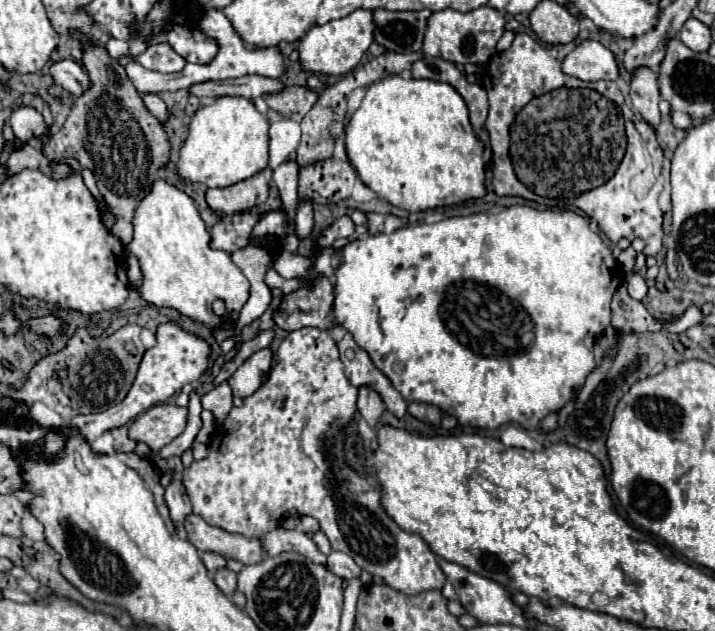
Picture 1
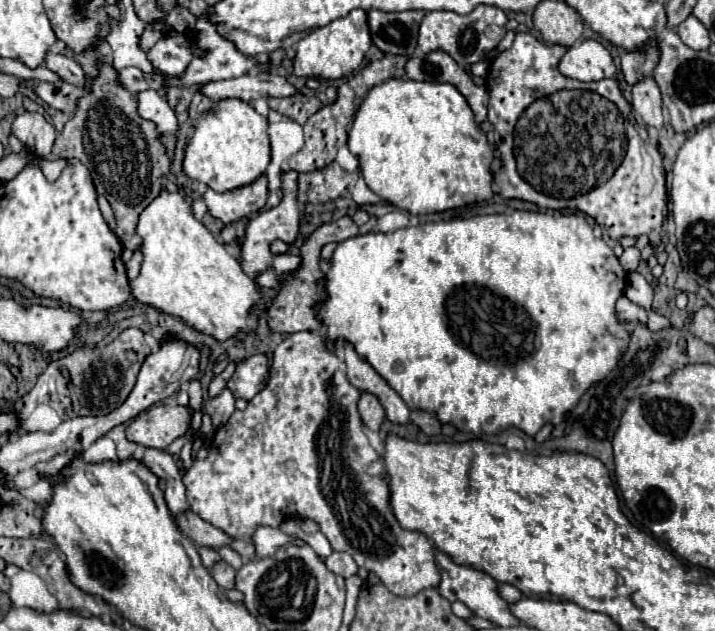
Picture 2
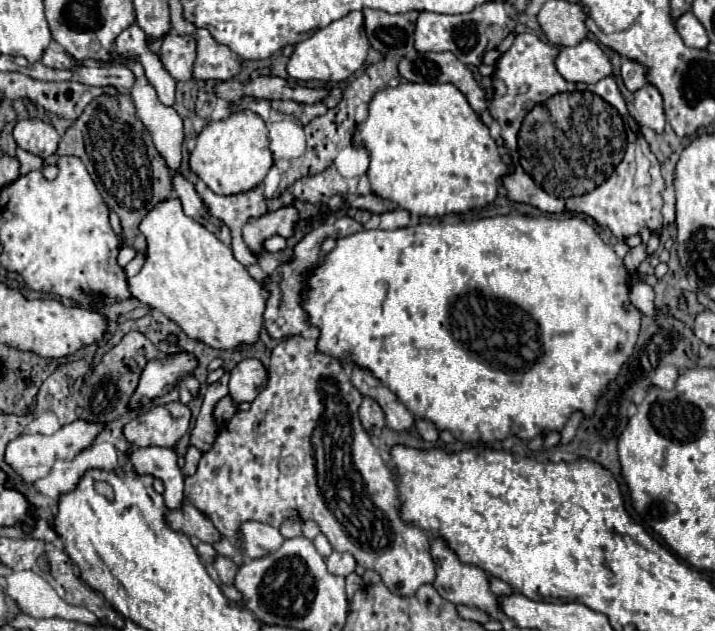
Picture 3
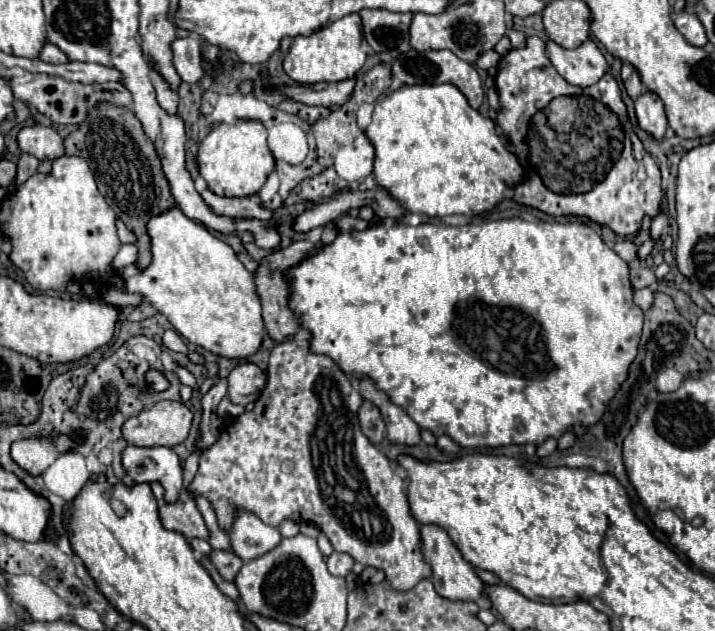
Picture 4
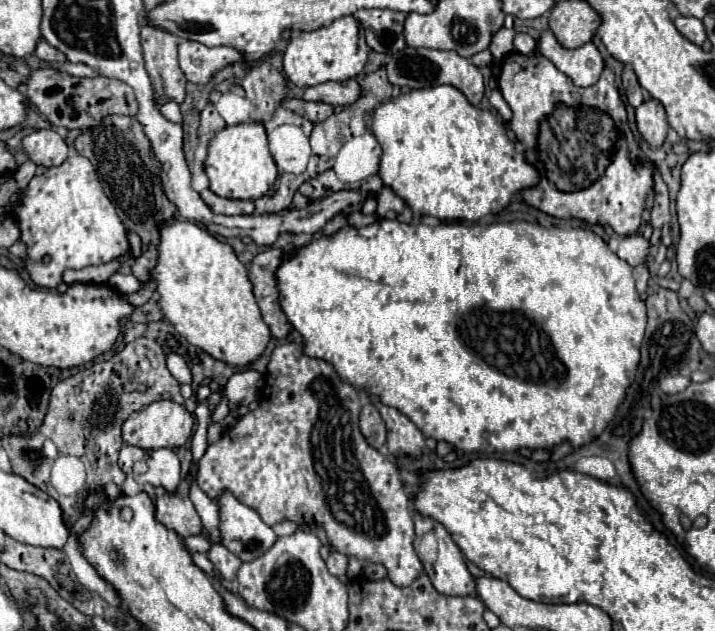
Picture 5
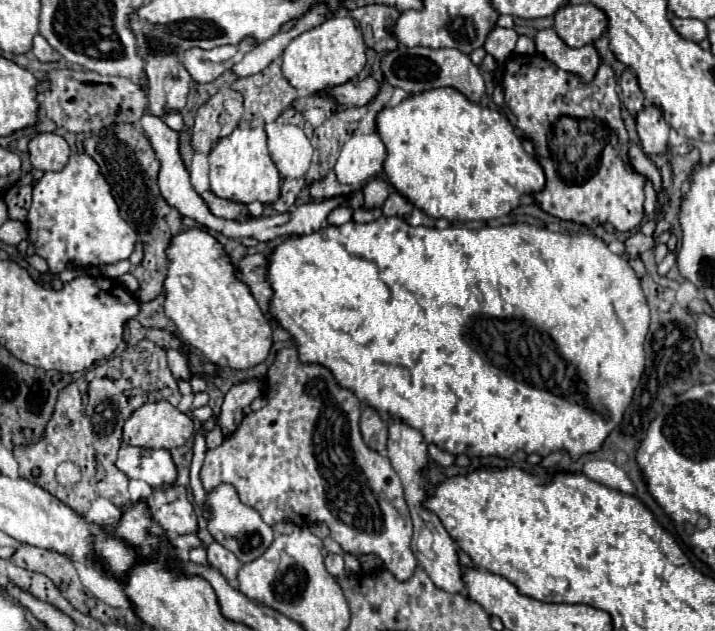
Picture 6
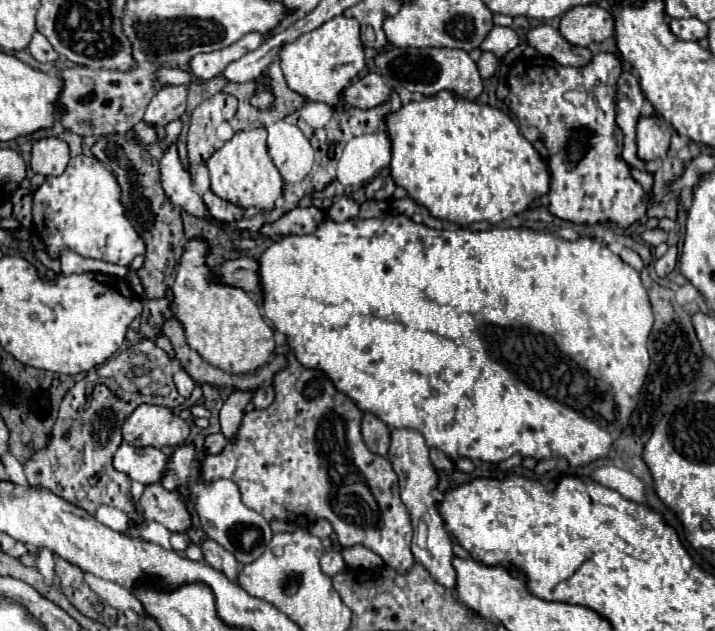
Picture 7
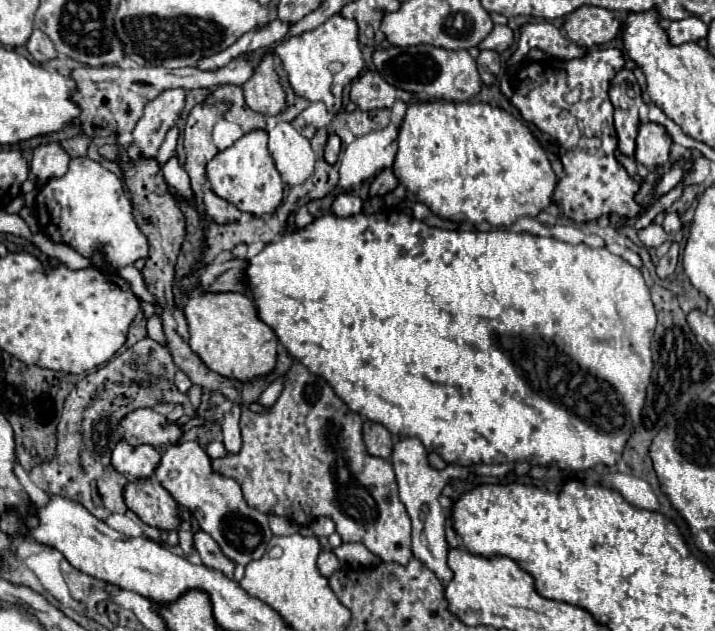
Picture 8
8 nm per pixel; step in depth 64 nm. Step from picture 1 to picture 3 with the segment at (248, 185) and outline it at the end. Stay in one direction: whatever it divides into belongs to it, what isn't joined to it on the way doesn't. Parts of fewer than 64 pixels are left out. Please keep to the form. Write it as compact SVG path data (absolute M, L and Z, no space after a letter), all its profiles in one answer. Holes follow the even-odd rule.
M262 184L250 192L232 194L232 196L220 196L220 194L214 194L210 188L206 188L202 194L202 200L208 206L210 214L214 218L222 220L230 228L234 258L250 272L250 276L254 280L264 282L266 274L258 266L258 258L252 256L252 252L248 248L244 248L244 240L242 240L242 226L250 218L260 218L260 216L268 214L266 200L262 194Z

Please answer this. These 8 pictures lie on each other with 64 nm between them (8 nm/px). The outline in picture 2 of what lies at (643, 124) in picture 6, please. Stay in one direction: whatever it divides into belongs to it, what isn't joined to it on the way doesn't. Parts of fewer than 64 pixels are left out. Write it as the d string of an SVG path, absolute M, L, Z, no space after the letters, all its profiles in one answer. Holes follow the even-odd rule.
M646 78L632 86L632 108L644 120L644 124L662 128L662 96L654 78Z

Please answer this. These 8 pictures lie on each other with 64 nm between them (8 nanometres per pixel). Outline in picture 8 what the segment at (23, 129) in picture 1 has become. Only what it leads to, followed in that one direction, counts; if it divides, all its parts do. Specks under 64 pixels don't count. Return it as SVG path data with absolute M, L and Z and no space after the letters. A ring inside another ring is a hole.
M46 144L46 146L38 146L34 150L30 170L36 174L36 178L42 184L46 184L52 178L64 176L68 170L68 162L70 162L70 158L60 144Z

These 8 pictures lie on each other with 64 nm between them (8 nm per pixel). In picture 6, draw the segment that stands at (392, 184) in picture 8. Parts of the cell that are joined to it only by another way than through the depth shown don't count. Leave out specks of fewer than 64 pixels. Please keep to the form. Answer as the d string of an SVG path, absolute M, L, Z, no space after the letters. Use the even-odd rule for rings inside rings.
M374 178L364 186L364 206L366 208L374 208L374 206L382 206L386 202L390 194L390 184L386 180Z

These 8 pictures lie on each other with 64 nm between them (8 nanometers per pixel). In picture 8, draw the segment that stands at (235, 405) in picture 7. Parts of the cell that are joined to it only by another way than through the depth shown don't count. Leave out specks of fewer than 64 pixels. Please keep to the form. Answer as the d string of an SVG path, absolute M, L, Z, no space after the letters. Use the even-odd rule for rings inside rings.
M232 406L232 410L224 416L224 424L222 424L222 432L224 432L224 446L230 454L238 454L242 440L240 440L240 428L238 428L238 420L240 420L240 406Z

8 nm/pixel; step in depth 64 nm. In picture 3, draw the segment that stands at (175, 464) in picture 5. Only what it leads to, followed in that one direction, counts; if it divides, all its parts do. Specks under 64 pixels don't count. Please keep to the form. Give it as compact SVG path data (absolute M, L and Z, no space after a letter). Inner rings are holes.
M148 446L148 448L132 448L128 454L128 462L138 476L154 476L164 482L164 502L166 508L180 508L184 502L184 476L178 466L178 456L172 448Z

